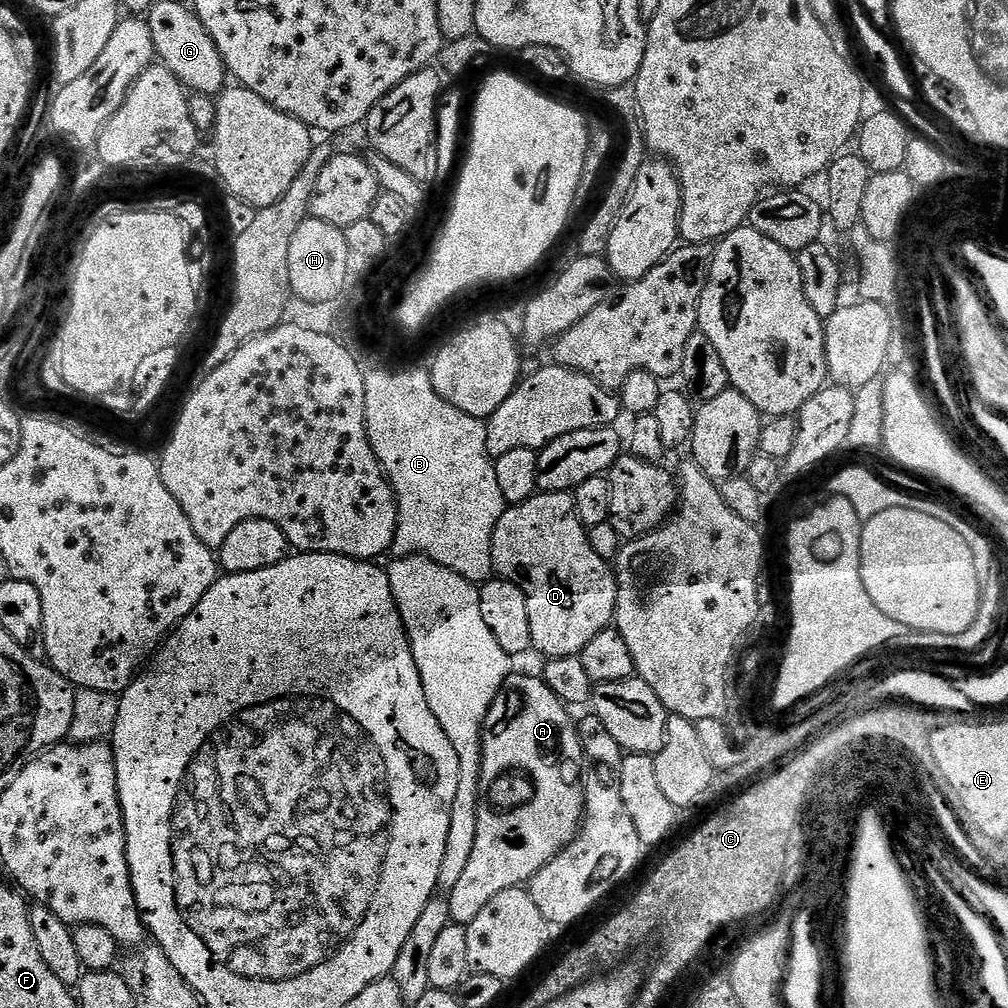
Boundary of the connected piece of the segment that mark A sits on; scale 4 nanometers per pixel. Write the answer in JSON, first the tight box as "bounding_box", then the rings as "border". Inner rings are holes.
{"bounding_box":[447,674,586,926],"border":[[[513,674],[496,695],[484,720],[482,766],[480,767],[480,801],[478,834],[474,834],[474,851],[458,886],[447,893],[453,924],[467,926],[478,918],[486,902],[498,898],[502,890],[527,885],[580,833],[584,819],[584,785],[586,755],[577,721],[572,721],[569,705],[563,704],[539,675]]]}

